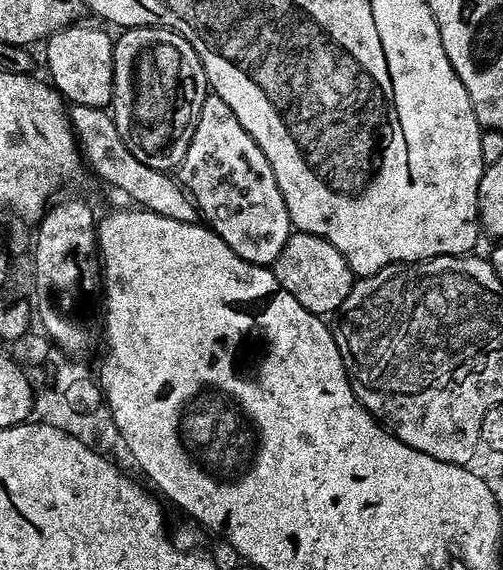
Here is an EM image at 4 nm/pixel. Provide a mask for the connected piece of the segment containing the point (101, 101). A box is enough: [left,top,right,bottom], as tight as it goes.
[45,25,115,109]

